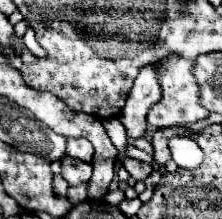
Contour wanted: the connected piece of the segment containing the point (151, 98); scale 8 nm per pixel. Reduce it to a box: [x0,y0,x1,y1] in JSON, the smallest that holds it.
[120,66,162,138]

